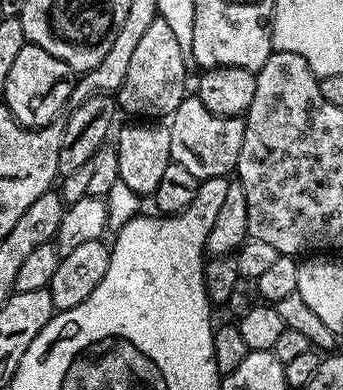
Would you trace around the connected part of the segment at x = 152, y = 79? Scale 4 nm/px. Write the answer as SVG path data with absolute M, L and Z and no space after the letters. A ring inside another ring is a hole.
M161 18L154 20L152 26L140 38L132 59L128 61L128 74L124 74L124 82L116 93L117 107L132 114L134 118L166 118L174 114L176 107L188 94L186 88L187 53L180 50L180 42L168 22Z

